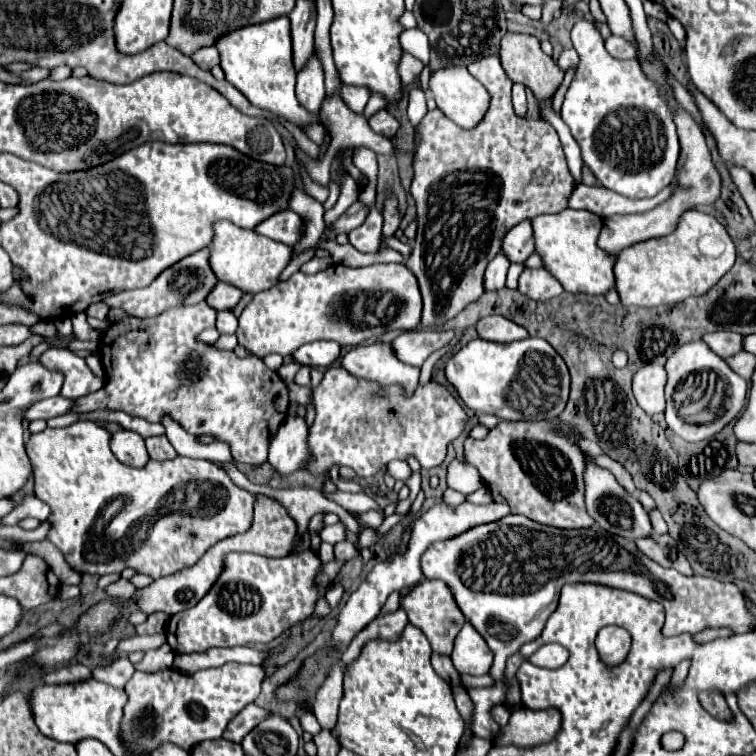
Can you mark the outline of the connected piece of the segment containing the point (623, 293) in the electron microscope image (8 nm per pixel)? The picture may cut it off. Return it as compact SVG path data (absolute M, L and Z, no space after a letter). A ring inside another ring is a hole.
M688 209L680 215L680 221L672 233L636 243L616 255L616 291L622 305L628 307L658 307L680 303L686 297L704 295L708 289L712 289L720 277L730 271L734 259L736 247L726 229L712 215ZM700 245L708 247L700 249Z

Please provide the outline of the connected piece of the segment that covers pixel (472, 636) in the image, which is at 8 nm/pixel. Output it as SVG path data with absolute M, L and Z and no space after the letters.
M464 623L462 631L454 641L452 663L458 673L466 675L486 675L492 665L492 651L470 623Z

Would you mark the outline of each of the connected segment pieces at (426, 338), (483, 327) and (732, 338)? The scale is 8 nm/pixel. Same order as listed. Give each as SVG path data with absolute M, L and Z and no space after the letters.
M412 329L396 335L390 341L394 355L408 365L422 367L430 353L444 347L454 337L454 331L430 331L430 329Z
M492 315L492 317L484 317L476 323L476 333L480 339L486 341L500 341L500 343L508 343L508 341L518 341L518 339L526 339L528 331L524 331L524 327L502 319L500 315Z
M728 331L706 333L702 341L720 357L728 357L742 351L742 335L736 335L736 333L728 333Z

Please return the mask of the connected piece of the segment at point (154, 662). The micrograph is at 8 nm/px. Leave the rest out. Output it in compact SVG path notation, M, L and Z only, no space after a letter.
M166 643L156 651L148 651L140 663L134 663L134 669L146 671L146 673L156 673L160 669L170 669L172 661L174 661L174 651Z

